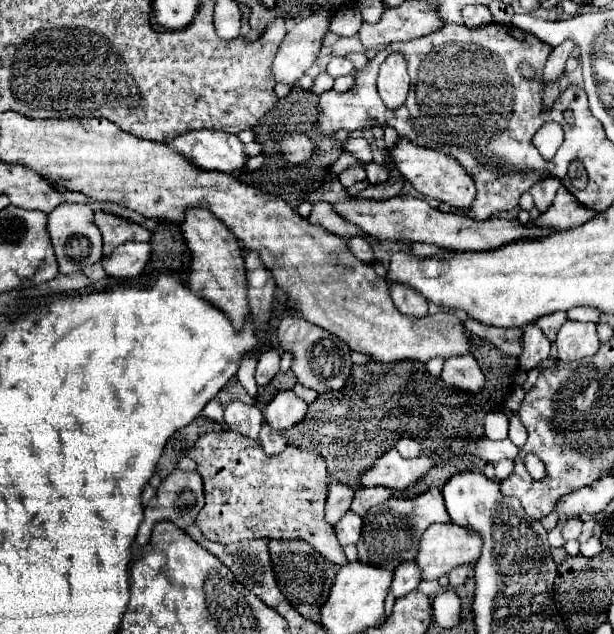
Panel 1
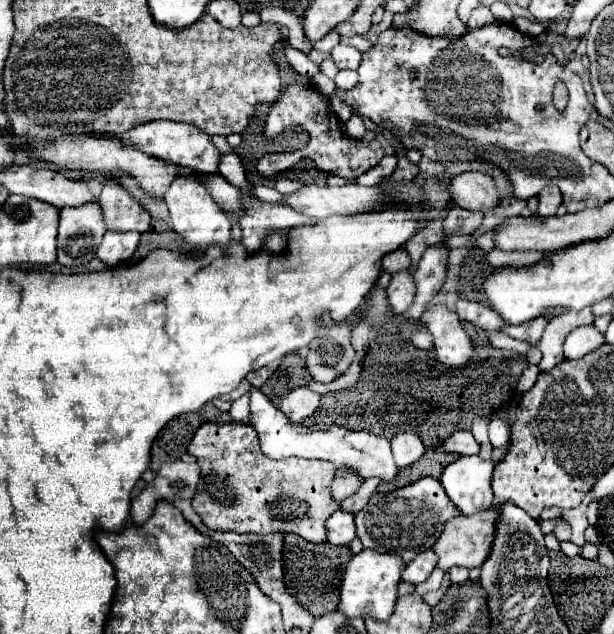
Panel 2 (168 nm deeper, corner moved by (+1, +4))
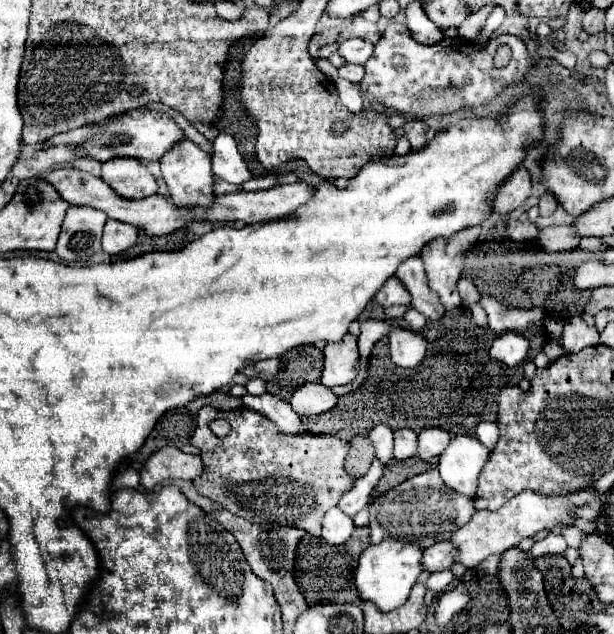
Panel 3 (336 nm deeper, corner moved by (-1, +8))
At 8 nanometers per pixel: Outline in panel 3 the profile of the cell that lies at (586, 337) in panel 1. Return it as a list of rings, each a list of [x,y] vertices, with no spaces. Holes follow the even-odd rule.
[[[572,316],[564,326],[562,346],[564,352],[580,352],[588,346],[598,346],[598,330],[588,326],[580,316]]]

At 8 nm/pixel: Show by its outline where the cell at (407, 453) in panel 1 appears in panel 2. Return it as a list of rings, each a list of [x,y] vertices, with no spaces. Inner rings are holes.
[[[404,432],[404,434],[398,434],[394,436],[392,440],[392,454],[394,454],[394,460],[400,468],[404,466],[412,466],[416,460],[422,458],[422,454],[426,452],[424,450],[424,444],[422,440],[412,434],[412,432]]]

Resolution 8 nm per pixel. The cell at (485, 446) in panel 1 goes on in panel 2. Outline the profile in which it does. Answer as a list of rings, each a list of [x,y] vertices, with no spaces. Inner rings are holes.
[[[454,432],[442,446],[444,446],[444,450],[456,452],[462,456],[470,456],[470,454],[480,452],[480,444],[476,442],[472,432]]]

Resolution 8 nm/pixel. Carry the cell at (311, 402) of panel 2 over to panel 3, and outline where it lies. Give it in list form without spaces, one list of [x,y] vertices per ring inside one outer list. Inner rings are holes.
[[[306,382],[294,392],[290,404],[300,416],[314,416],[332,410],[338,404],[338,398],[322,382]]]

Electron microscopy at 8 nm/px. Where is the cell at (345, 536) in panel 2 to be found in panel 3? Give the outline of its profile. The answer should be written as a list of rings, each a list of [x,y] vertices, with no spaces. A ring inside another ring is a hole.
[[[330,508],[322,520],[322,538],[328,544],[344,544],[354,530],[352,518],[342,514],[340,508]]]

